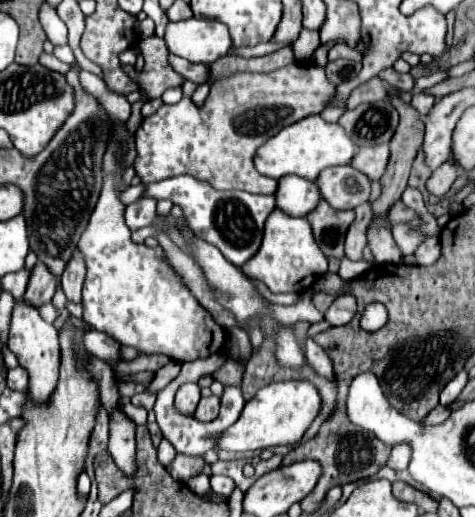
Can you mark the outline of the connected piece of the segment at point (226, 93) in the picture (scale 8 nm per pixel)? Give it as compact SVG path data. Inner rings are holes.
M290 63L272 73L232 73L210 83L210 93L202 107L196 107L192 99L182 97L176 105L162 105L154 115L146 117L136 131L136 161L134 169L142 183L162 181L176 175L192 175L198 181L210 183L214 189L242 189L250 193L272 195L278 183L270 177L260 175L254 169L256 149L272 135L276 135L284 125L292 125L308 115L318 115L332 105L336 97L336 87L326 81L324 69L316 63Z

